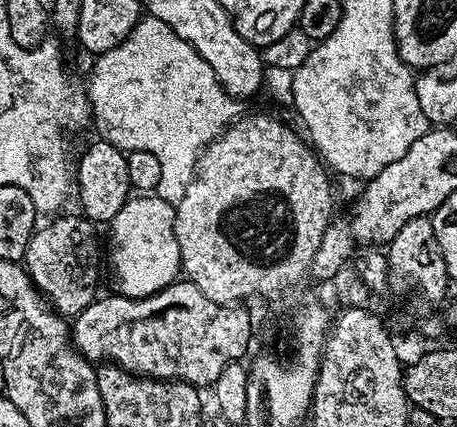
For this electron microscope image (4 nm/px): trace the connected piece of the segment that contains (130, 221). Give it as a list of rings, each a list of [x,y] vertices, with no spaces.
[[[132,195],[122,211],[114,215],[110,223],[112,229],[112,254],[107,254],[106,261],[112,264],[112,273],[116,276],[116,285],[125,297],[149,297],[158,291],[162,291],[167,285],[181,276],[180,252],[178,251],[178,239],[174,235],[174,219],[176,218],[176,206],[164,201],[155,195]]]

